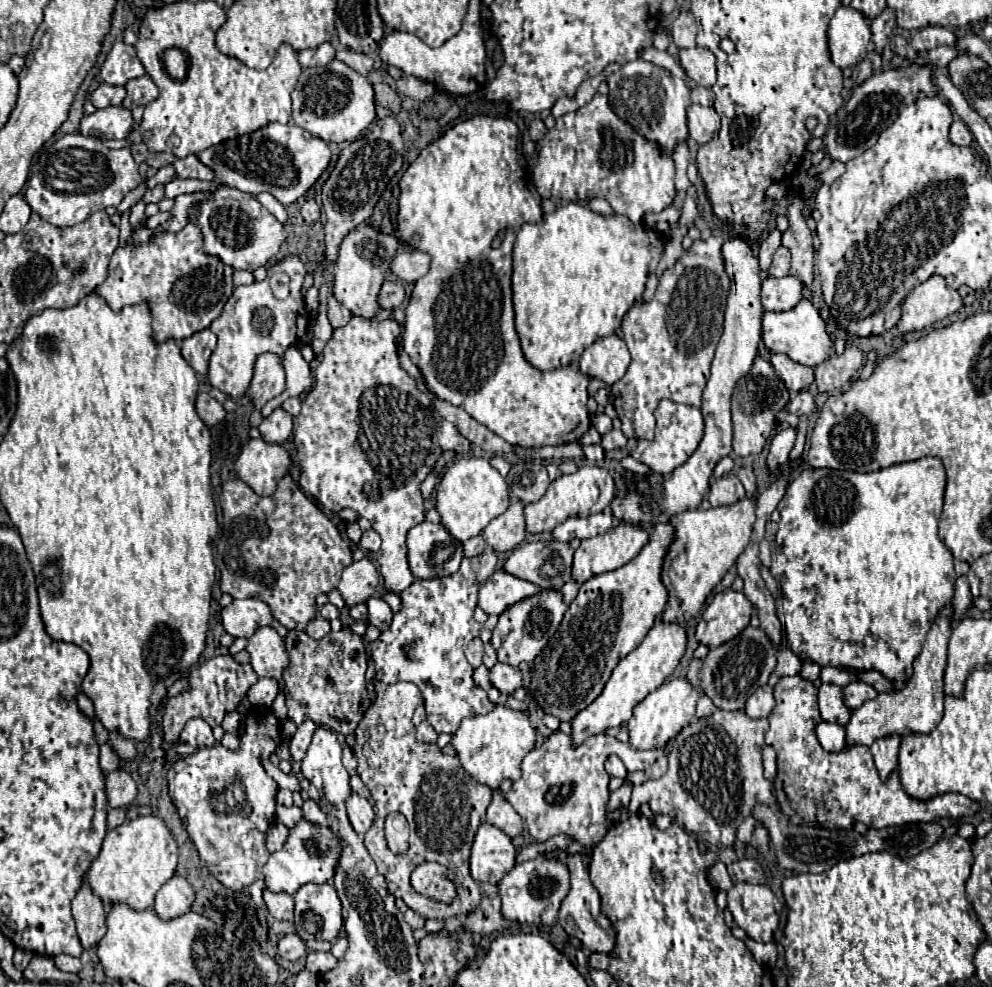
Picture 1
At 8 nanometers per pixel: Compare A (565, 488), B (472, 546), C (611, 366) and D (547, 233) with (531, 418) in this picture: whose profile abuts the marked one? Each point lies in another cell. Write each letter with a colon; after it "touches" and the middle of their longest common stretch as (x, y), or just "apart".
A: apart
B: apart
C: touches (582, 372)
D: touches (513, 305)

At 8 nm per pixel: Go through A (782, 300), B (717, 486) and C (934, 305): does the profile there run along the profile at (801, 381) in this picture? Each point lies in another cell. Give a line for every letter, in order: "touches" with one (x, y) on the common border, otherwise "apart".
A: apart
B: apart
C: apart

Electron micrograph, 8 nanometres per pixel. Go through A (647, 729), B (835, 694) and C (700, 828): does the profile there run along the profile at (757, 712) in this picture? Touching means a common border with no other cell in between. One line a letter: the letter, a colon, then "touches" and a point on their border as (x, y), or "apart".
A: apart
B: apart
C: touches (753, 718)

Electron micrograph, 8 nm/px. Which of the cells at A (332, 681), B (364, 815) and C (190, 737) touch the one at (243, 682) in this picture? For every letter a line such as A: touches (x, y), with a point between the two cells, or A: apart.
A: apart
B: apart
C: touches (189, 720)

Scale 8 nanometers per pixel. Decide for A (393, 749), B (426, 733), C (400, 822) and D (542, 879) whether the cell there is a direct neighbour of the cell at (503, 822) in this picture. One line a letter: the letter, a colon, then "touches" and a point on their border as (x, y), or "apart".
A: touches (488, 806)
B: apart
C: apart
D: apart

